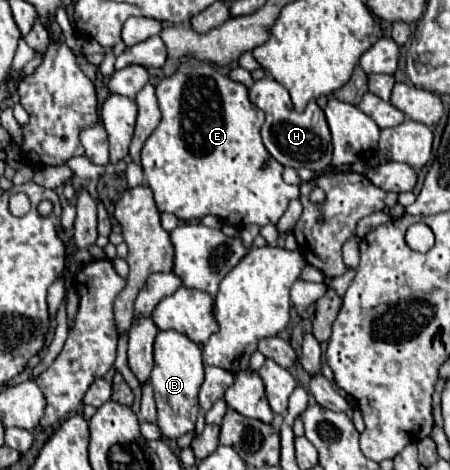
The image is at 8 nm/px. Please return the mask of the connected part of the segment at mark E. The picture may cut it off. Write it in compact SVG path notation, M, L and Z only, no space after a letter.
M188 59L176 69L176 73L164 77L156 85L156 97L162 111L162 121L142 147L142 169L150 189L154 191L154 201L160 213L168 211L184 221L216 215L224 223L230 223L238 229L246 227L248 223L262 227L276 223L286 211L288 203L298 199L300 187L284 183L284 167L272 159L260 139L264 113L250 103L248 89L242 83L218 73L206 61Z

